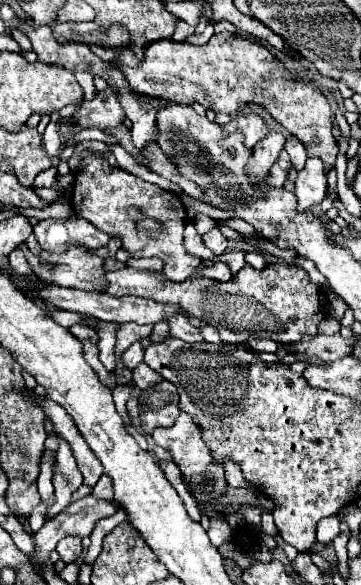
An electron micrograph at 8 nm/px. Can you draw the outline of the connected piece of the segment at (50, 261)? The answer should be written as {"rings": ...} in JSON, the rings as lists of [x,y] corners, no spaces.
{"rings":[[[22,243],[18,249],[24,253],[30,269],[32,269],[32,275],[38,279],[50,281],[60,287],[72,287],[72,289],[82,289],[82,291],[104,291],[104,285],[106,285],[106,281],[104,281],[106,271],[102,269],[104,259],[86,253],[82,247],[72,245],[64,253],[52,253],[52,251],[42,249],[40,255],[34,255],[26,243]]]}

